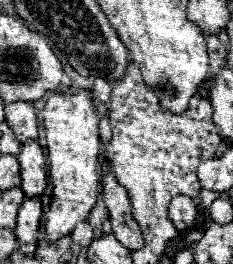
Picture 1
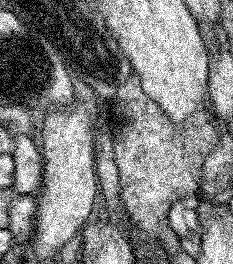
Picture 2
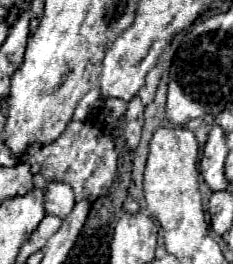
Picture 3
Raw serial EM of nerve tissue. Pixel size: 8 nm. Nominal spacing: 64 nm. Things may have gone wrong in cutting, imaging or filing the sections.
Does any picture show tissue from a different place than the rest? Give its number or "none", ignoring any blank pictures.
none

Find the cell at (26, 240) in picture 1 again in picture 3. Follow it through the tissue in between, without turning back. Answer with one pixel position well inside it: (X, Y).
(222, 208)

